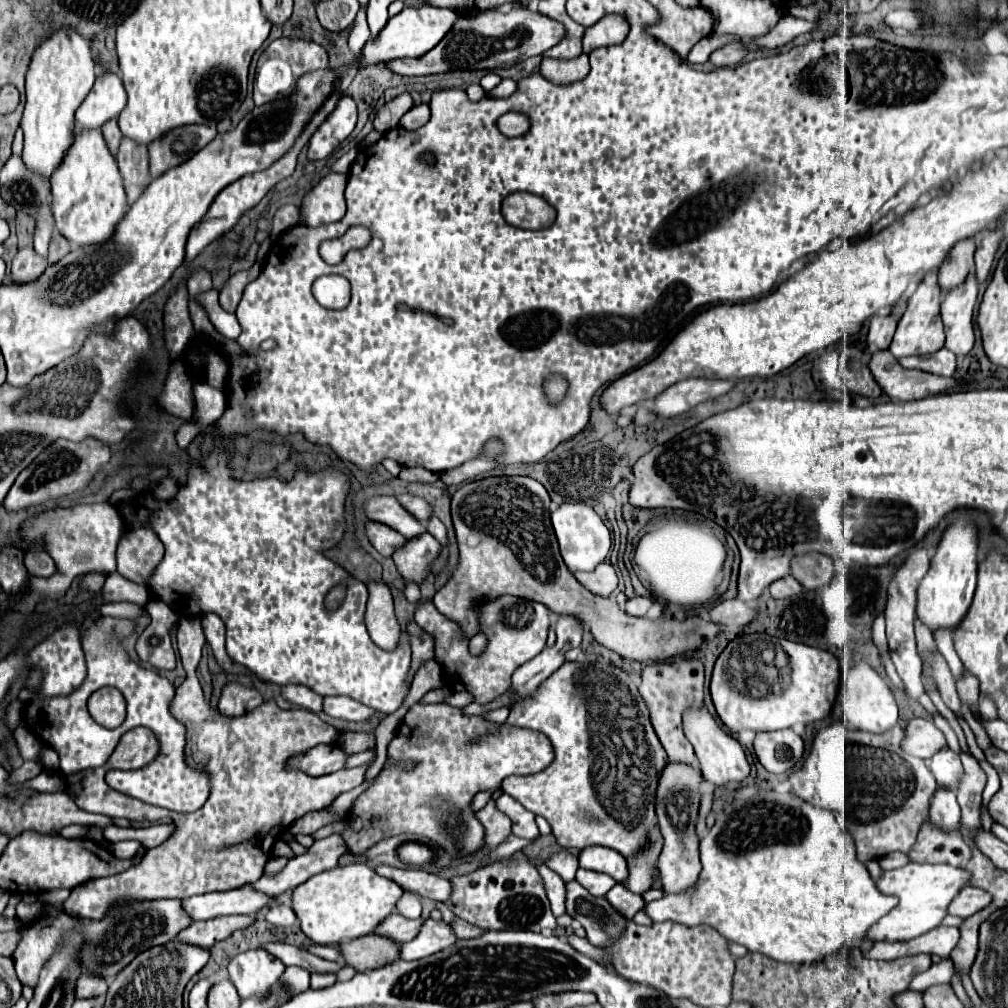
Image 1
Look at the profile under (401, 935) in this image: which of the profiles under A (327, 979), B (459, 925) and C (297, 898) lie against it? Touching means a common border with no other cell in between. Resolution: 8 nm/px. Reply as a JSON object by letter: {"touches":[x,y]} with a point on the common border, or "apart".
{"A":"apart","B":"apart","C":{"touches":[382,921]}}

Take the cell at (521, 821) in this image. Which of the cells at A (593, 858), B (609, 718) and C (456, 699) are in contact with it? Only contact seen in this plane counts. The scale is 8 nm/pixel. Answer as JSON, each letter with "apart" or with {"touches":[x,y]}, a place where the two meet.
{"A":"apart","B":{"touches":[520,803]},"C":"apart"}

